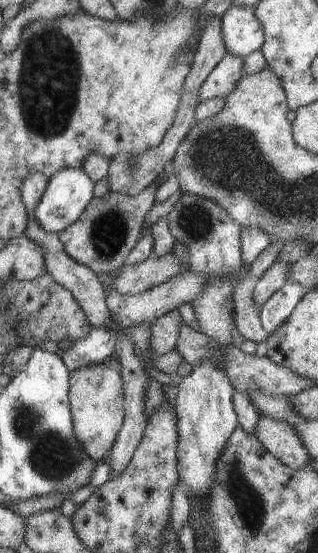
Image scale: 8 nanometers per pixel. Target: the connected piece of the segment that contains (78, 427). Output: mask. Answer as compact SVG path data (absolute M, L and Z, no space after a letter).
M111 355L109 362L83 366L70 372L70 406L73 412L75 437L80 446L96 463L107 458L125 425L125 383L122 378L122 360Z

